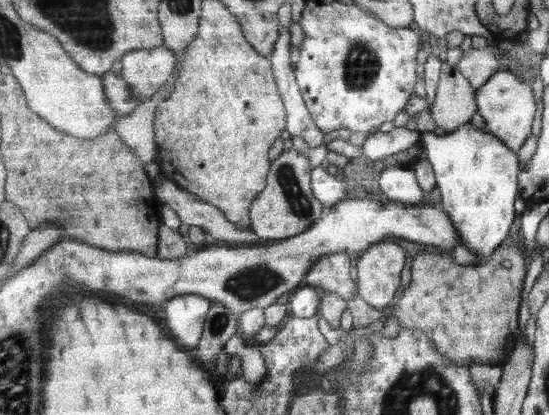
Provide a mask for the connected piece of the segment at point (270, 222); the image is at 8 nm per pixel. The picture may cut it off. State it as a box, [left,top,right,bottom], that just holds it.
[251,146,327,242]

